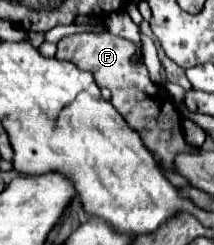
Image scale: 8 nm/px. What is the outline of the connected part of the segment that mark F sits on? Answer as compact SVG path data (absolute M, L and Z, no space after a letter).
M75 33L75 35L69 35L69 37L63 37L57 45L57 59L67 59L67 61L73 61L79 69L85 69L85 71L91 71L93 77L95 77L95 83L103 89L107 87L111 91L111 103L113 107L123 115L123 119L141 135L141 139L145 141L147 149L157 153L165 167L167 169L173 169L173 157L181 151L197 151L195 147L189 147L183 139L183 131L181 131L181 117L177 115L177 109L173 107L167 91L155 83L151 83L149 79L149 73L147 73L147 67L145 65L133 65L131 59L137 55L137 47L127 41L127 39L121 39L121 37L115 37L111 33Z

